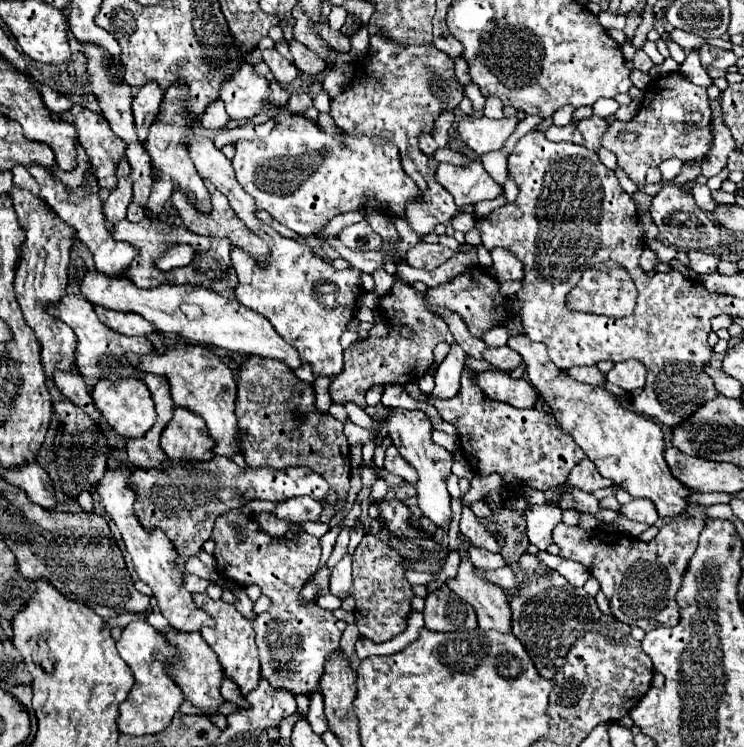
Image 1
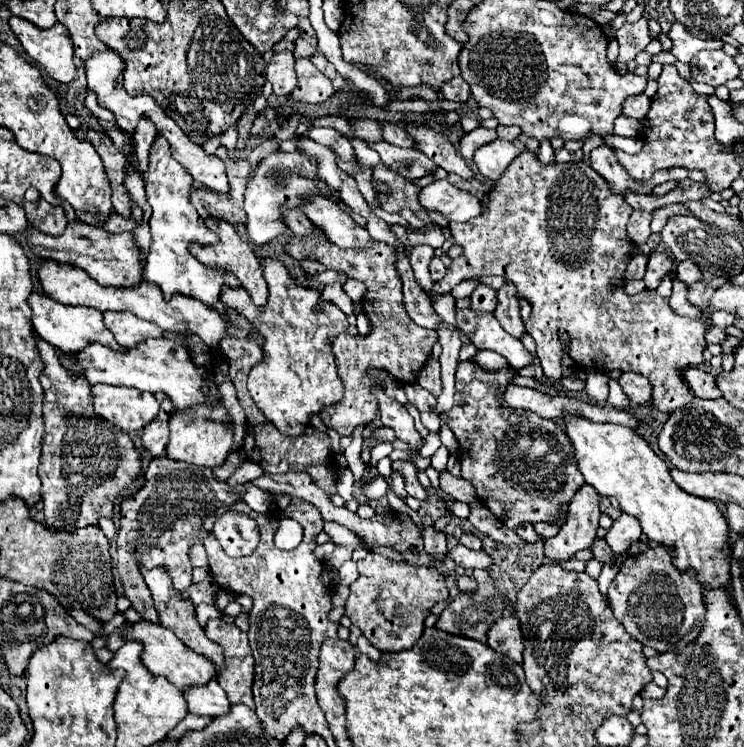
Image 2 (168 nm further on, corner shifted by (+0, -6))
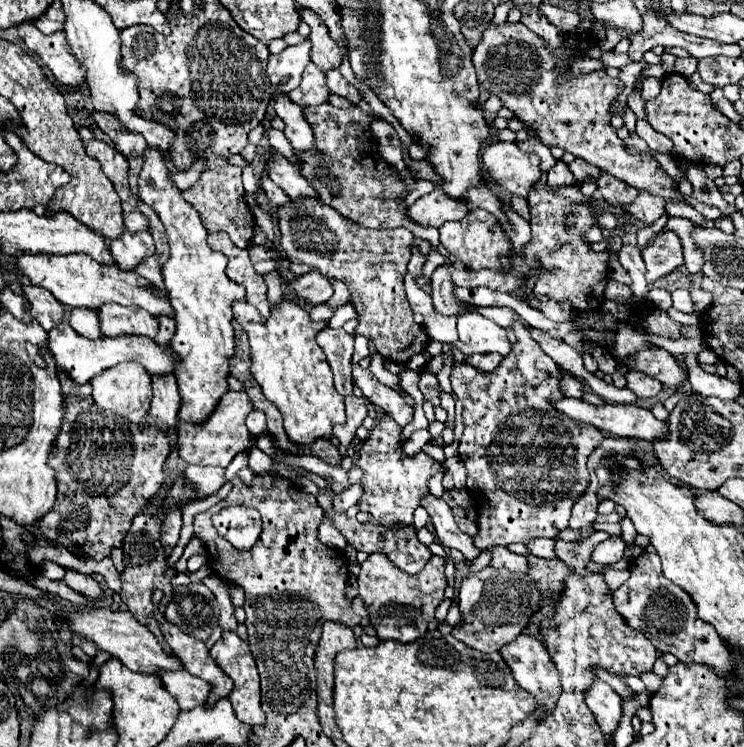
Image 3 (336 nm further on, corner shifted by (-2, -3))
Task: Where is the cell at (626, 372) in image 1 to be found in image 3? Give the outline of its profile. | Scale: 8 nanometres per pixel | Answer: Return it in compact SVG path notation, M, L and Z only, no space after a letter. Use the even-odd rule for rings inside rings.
M628 371L626 373L628 379L628 389L632 389L638 397L646 399L646 397L656 397L662 391L662 383L658 379L652 379L648 375L642 375L638 371Z

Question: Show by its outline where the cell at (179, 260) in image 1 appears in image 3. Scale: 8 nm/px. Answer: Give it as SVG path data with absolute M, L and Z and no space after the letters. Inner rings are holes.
M148 147L144 155L144 167L138 177L138 197L156 211L170 243L170 259L162 267L162 275L176 311L176 333L170 347L178 363L174 371L180 391L178 419L204 423L216 409L220 397L228 393L228 363L234 355L232 303L244 299L244 287L226 277L228 259L208 247L208 233L198 213L194 213L190 203L186 203L180 191L170 183L162 151L154 151L152 147Z

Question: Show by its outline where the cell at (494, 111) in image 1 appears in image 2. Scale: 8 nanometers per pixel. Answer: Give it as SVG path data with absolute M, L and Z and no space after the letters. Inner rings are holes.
M476 128L463 136L460 141L459 152L465 160L471 161L478 146L492 142L496 138L497 133L495 129Z

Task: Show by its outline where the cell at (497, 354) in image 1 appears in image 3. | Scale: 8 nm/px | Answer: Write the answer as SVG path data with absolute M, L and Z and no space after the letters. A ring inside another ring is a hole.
M484 353L484 355L468 355L466 363L482 369L482 371L494 371L494 367L498 367L498 363L502 361L502 355L498 353Z

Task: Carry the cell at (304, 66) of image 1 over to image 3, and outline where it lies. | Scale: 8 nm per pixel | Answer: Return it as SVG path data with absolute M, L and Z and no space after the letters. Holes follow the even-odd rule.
M310 63L310 67L306 67L300 87L288 93L288 97L300 107L322 105L328 101L328 95L330 95L330 91L326 87L326 77L322 71L318 71L318 67L314 63Z

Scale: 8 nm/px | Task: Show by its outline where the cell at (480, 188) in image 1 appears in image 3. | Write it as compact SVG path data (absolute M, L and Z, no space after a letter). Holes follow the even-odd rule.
M438 187L430 193L420 197L414 205L408 207L406 215L410 221L420 223L424 227L440 229L446 221L458 221L468 213L466 203L454 203L454 199L446 199Z

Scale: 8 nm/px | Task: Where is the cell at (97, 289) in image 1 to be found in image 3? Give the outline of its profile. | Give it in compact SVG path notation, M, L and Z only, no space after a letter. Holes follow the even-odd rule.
M24 253L16 259L16 269L20 275L26 275L32 285L48 289L60 303L70 307L86 307L98 309L104 303L120 303L120 305L136 305L146 309L150 315L170 315L174 317L172 305L166 297L158 295L146 279L142 279L134 271L120 271L116 265L102 265L88 255L50 255L50 253Z

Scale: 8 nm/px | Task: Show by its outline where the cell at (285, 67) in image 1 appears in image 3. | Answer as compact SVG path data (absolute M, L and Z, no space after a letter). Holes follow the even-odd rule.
M304 39L298 45L286 47L280 55L270 55L266 71L270 75L272 85L278 91L290 93L292 89L298 87L302 71L310 63L310 49L312 49L312 43Z

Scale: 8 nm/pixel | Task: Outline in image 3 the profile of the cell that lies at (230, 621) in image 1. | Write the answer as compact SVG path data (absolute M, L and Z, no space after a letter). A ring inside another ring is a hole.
M224 631L222 633L222 639L210 649L210 657L218 663L218 667L234 681L234 689L230 693L230 703L232 703L232 709L236 713L236 717L250 725L250 727L258 727L258 725L264 725L266 723L266 715L260 707L260 677L258 677L258 671L256 671L256 663L254 663L254 657L250 653L250 647L248 643L244 643L236 633L230 633L230 631Z

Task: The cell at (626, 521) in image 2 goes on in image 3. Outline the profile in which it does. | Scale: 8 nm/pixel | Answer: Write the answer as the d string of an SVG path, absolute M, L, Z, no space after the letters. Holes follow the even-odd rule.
M610 537L594 547L592 561L602 563L602 565L610 565L610 563L620 561L622 553L624 553L624 541L620 537Z

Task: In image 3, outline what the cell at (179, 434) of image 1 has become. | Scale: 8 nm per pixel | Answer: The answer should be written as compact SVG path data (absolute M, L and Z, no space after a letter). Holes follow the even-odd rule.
M228 391L212 417L202 425L192 425L186 421L178 421L178 453L180 457L190 465L218 465L228 467L230 461L242 453L248 447L248 429L246 429L246 417L252 411L252 401L248 399L246 391L234 393Z

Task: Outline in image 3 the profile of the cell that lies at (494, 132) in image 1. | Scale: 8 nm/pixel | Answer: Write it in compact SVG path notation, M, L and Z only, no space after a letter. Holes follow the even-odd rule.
M498 141L486 147L482 155L484 167L490 177L508 189L512 195L528 197L530 189L540 181L540 159L534 153L524 153L516 143Z

